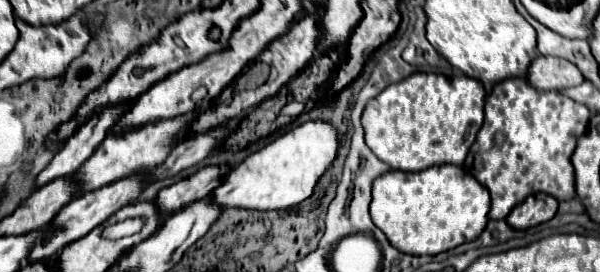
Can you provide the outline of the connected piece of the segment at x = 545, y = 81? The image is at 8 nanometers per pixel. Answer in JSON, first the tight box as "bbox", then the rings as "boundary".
{"bbox":[527,55,583,91],"boundary":[[[539,55],[527,73],[527,81],[533,87],[539,87],[543,91],[561,91],[565,87],[575,87],[583,83],[581,71],[569,63],[567,59],[559,57],[543,57]]]}

